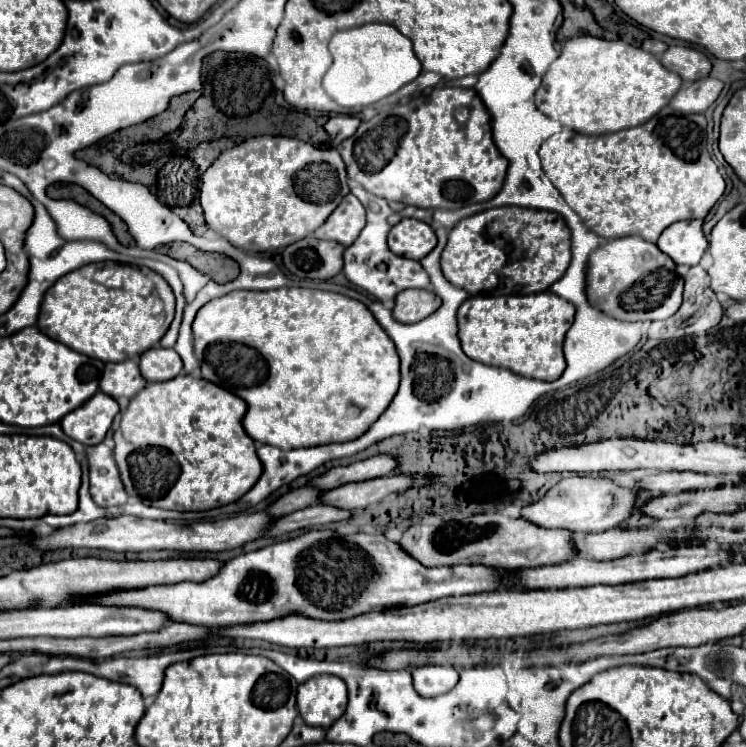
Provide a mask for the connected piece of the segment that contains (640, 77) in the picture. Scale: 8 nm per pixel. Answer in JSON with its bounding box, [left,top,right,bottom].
[535,35,683,135]

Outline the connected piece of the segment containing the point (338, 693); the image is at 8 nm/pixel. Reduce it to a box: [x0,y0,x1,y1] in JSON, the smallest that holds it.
[297,675,347,729]

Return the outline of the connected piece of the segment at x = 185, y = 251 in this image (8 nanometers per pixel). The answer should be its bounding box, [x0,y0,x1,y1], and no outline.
[169,243,239,281]

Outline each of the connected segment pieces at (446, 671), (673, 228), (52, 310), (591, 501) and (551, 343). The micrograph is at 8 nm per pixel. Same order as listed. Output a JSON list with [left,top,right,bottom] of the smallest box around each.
[[411,665,459,697],[657,219,707,265],[37,263,175,363],[521,475,637,533],[457,291,575,381]]

